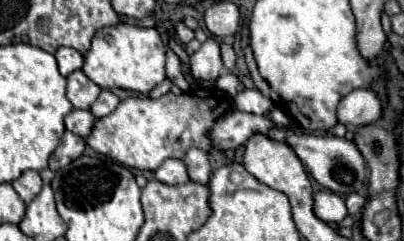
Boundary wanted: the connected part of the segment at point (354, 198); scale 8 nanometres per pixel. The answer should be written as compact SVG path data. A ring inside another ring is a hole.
M351 194L351 196L347 196L347 210L349 210L349 214L351 216L355 216L357 212L361 212L363 210L363 206L365 206L365 196L361 196L361 194Z

